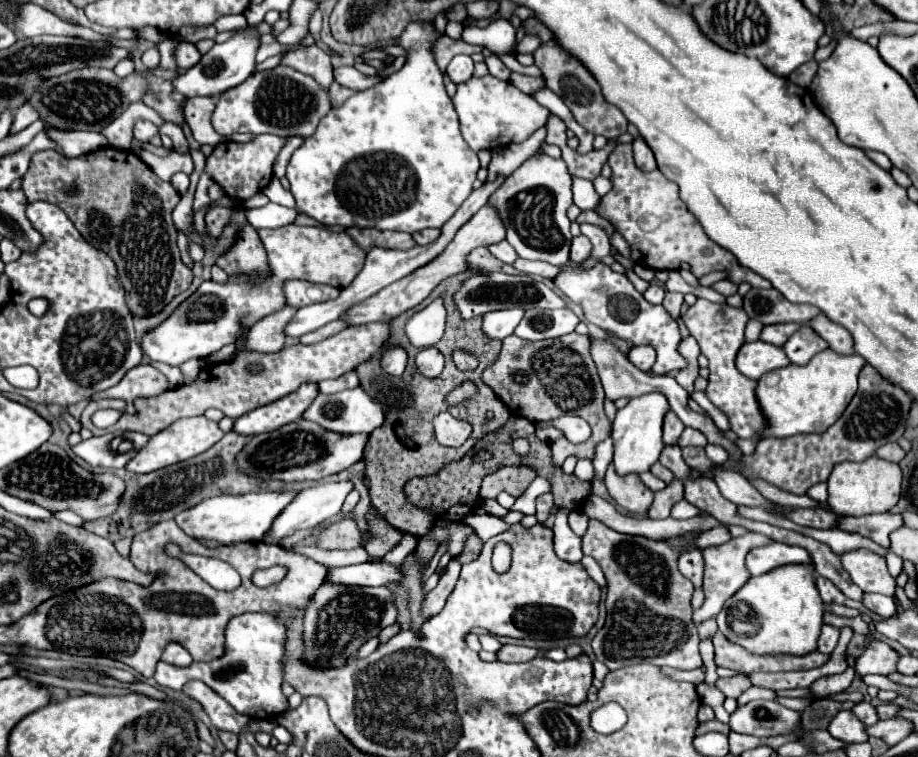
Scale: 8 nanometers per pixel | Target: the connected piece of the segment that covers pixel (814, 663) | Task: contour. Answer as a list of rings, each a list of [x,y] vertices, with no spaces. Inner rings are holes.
[[[719,630],[715,632],[715,662],[717,666],[731,668],[735,672],[751,674],[751,672],[781,672],[781,670],[811,670],[823,666],[831,656],[819,654],[813,650],[805,656],[785,656],[785,654],[747,654],[743,646],[735,646],[729,642]]]

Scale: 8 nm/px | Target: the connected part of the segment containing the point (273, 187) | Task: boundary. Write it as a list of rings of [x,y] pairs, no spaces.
[[[273,177],[271,182],[263,189],[262,192],[269,198],[271,202],[293,208],[297,211],[297,214],[302,214],[302,212],[297,209],[291,192],[289,190],[286,190],[281,185],[278,178]]]

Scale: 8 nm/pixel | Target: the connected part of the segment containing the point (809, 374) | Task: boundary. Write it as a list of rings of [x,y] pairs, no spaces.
[[[831,348],[815,354],[809,364],[789,364],[779,370],[771,370],[761,376],[755,390],[757,402],[767,418],[767,426],[761,430],[761,438],[785,438],[797,434],[821,434],[837,422],[847,408],[849,400],[857,392],[857,376],[865,366],[865,358],[859,354],[841,356]]]

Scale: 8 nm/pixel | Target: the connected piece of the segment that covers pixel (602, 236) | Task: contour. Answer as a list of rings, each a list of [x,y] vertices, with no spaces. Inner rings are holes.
[[[581,224],[581,232],[583,232],[583,234],[591,240],[591,244],[593,244],[591,258],[601,260],[603,256],[609,256],[609,238],[607,238],[607,234],[605,234],[601,228],[597,228],[597,226],[593,226],[593,224]]]

